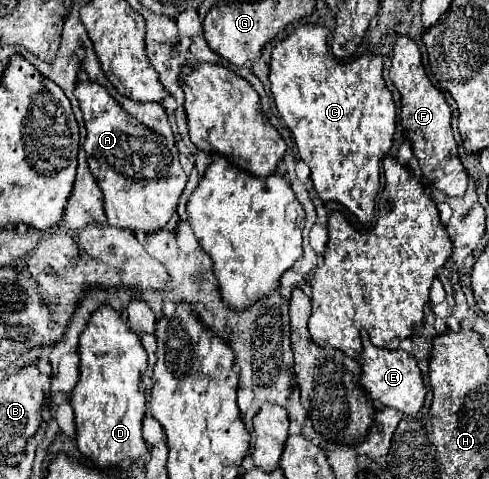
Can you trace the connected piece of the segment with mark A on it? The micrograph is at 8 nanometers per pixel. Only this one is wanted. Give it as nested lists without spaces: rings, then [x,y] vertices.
[[[79,83],[75,91],[83,117],[85,117],[85,127],[87,127],[87,139],[85,139],[85,151],[87,151],[87,163],[89,169],[99,183],[103,191],[103,201],[105,201],[105,213],[109,219],[109,225],[125,229],[125,231],[145,231],[145,233],[157,233],[161,231],[169,219],[173,217],[179,199],[183,195],[187,175],[181,167],[179,151],[173,143],[163,139],[163,135],[157,135],[143,123],[137,123],[131,115],[125,115],[119,107],[119,103],[101,87],[99,83]]]

